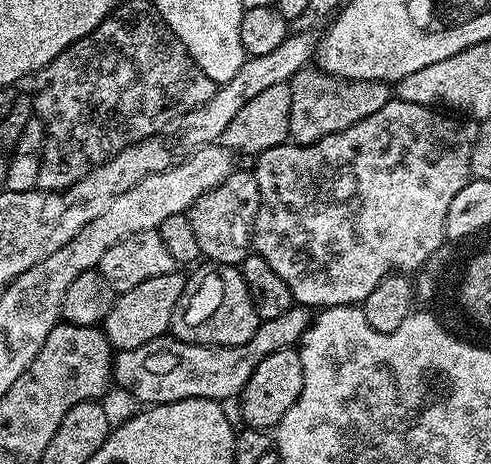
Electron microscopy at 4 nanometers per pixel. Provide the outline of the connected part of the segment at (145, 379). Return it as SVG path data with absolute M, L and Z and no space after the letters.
M294 307L283 311L279 319L261 321L255 335L247 343L238 345L196 345L180 341L166 335L156 337L143 347L120 350L113 358L112 380L121 389L126 389L137 401L145 401L146 406L166 405L183 399L211 399L228 402L228 397L236 398L243 391L247 379L275 351L292 349L301 340L311 324L308 308Z

